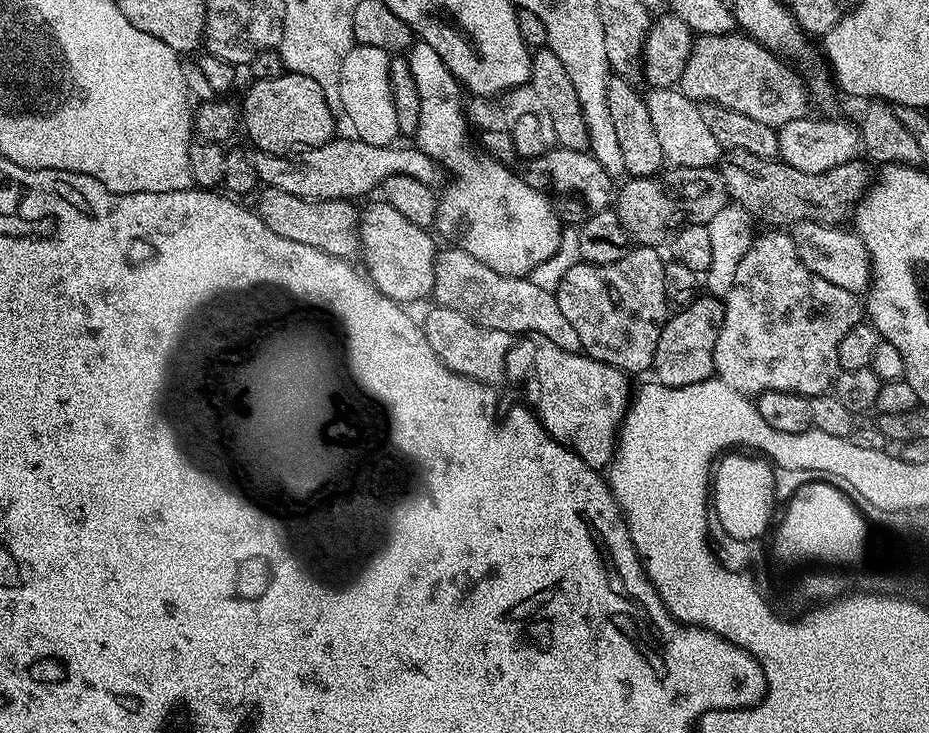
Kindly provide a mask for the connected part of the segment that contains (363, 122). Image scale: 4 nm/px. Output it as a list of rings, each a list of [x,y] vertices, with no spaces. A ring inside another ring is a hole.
[[[355,45],[343,59],[339,74],[341,111],[352,124],[355,137],[372,146],[393,145],[399,137],[398,118],[390,90],[389,62],[391,55],[374,46]]]

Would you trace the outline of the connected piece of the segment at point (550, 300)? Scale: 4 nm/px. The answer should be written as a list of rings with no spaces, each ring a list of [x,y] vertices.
[[[448,246],[445,252],[440,250],[435,253],[433,274],[430,296],[439,307],[458,310],[458,314],[466,314],[466,318],[490,330],[506,330],[513,334],[537,331],[546,334],[550,341],[562,350],[581,351],[578,333],[575,332],[574,326],[570,326],[566,314],[562,314],[555,295],[542,290],[542,286],[534,286],[531,278],[498,274],[490,270],[486,262],[478,262],[474,254],[466,254],[466,250],[455,246]]]

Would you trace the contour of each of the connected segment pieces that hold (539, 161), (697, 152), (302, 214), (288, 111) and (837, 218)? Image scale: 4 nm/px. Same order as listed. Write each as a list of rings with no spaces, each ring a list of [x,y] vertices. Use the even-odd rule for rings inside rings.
[[[557,146],[546,154],[533,156],[521,164],[524,165],[518,168],[519,175],[532,187],[543,189],[547,180],[552,183],[551,195],[554,197],[554,207],[565,221],[583,222],[595,212],[605,211],[613,203],[614,177],[602,166],[602,162],[592,157],[591,151],[579,152]]]
[[[652,88],[644,96],[644,102],[649,108],[650,119],[658,136],[659,145],[664,151],[665,161],[677,168],[710,168],[713,167],[722,153],[722,145],[718,138],[706,126],[706,118],[700,113],[701,105],[674,88]]]
[[[265,187],[255,200],[256,215],[267,228],[278,234],[278,238],[290,238],[290,242],[302,242],[302,246],[320,248],[326,254],[336,256],[340,260],[348,260],[361,251],[358,230],[361,213],[351,199],[307,200],[284,190]]]
[[[285,71],[282,76],[269,75],[248,88],[242,104],[242,128],[248,131],[255,147],[262,152],[289,153],[295,149],[318,147],[333,139],[337,117],[330,110],[326,94],[314,78]]]
[[[741,148],[731,149],[729,156],[732,157],[728,165],[722,168],[729,197],[757,221],[765,220],[768,226],[795,226],[807,220],[818,220],[833,226],[843,225],[843,220],[847,216],[849,219],[874,179],[873,169],[868,169],[869,165],[860,158],[822,174],[810,174],[806,170],[794,170],[794,166],[779,159],[767,160]]]

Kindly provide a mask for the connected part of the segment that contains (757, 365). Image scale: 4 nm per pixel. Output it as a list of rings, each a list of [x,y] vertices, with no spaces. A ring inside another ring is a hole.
[[[764,230],[755,237],[746,250],[742,262],[738,262],[738,274],[734,274],[734,286],[724,301],[724,321],[718,330],[718,342],[714,342],[714,372],[726,386],[755,398],[761,392],[782,390],[797,392],[800,396],[813,397],[827,393],[833,387],[836,373],[841,371],[838,362],[838,346],[846,334],[862,320],[862,304],[857,293],[848,287],[834,286],[826,278],[818,278],[800,260],[796,243],[784,230]]]

